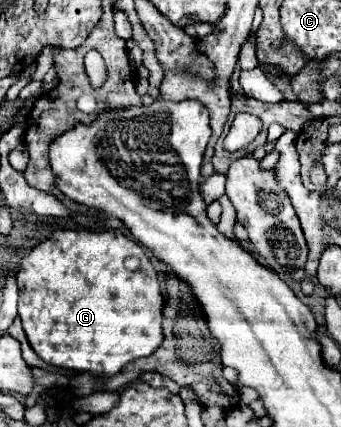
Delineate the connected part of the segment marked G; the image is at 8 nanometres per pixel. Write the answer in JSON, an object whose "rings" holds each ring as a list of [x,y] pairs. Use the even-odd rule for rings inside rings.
{"rings":[[[56,230],[55,234],[37,244],[25,258],[21,264],[21,270],[17,272],[17,284],[19,284],[19,316],[23,322],[23,330],[27,332],[29,344],[31,348],[37,352],[37,356],[41,360],[45,360],[51,366],[59,366],[59,368],[67,368],[67,370],[77,370],[77,372],[91,372],[95,376],[115,376],[117,372],[121,372],[129,362],[137,360],[137,358],[145,358],[151,356],[163,342],[163,294],[161,294],[161,284],[157,278],[157,272],[153,268],[153,264],[149,262],[149,258],[145,256],[143,248],[133,242],[131,238],[127,238],[121,230]],[[141,256],[141,264],[137,270],[129,272],[123,264],[125,258],[139,258]]]}

